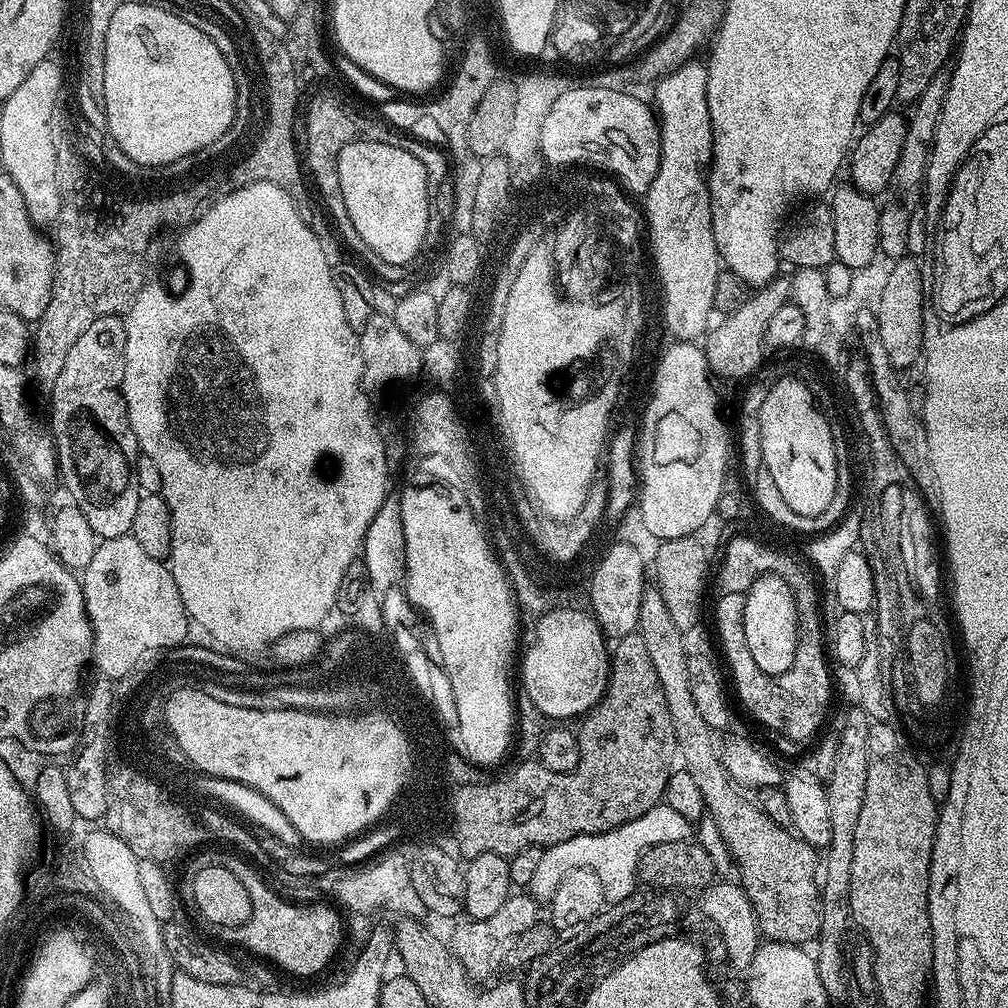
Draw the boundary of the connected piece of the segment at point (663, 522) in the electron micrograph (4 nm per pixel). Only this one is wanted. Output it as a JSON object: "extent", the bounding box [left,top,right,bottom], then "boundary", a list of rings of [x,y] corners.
{"extent":[638,342,730,541],"boundary":[[[679,342],[666,348],[655,367],[650,384],[652,410],[646,414],[638,433],[638,508],[645,530],[656,536],[657,541],[697,535],[703,524],[717,515],[719,496],[725,490],[730,467],[728,432],[720,417],[720,404],[711,378],[703,347],[696,342]]]}

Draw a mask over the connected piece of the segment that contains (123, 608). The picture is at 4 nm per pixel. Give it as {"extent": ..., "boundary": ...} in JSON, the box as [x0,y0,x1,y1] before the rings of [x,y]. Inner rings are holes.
{"extent":[82,534,188,675],"boundary":[[[131,534],[100,540],[97,543],[94,558],[90,558],[90,566],[82,569],[82,587],[84,605],[92,627],[91,663],[99,661],[105,672],[119,675],[131,668],[141,652],[148,651],[148,648],[175,643],[184,635],[184,618],[188,612],[184,609],[182,594],[178,594],[178,586],[174,586],[172,569],[165,561],[150,558],[150,554],[146,554],[142,546],[138,546]]]}

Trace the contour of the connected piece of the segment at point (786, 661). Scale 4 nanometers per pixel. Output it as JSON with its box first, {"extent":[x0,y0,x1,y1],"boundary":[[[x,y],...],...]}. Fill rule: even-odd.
{"extent":[746,576,800,676],"boundary":[[[760,576],[746,588],[746,646],[754,657],[754,668],[768,676],[777,676],[794,662],[800,621],[796,618],[796,596],[780,576]]]}

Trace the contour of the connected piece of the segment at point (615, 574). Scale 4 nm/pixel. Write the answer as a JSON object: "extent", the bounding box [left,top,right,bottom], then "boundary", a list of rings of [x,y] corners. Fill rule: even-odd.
{"extent":[586,544,646,641],"boundary":[[[616,544],[600,560],[596,573],[592,576],[592,589],[586,596],[590,601],[592,615],[605,637],[618,641],[623,636],[633,635],[639,622],[639,607],[646,589],[644,582],[644,560],[636,556],[636,548],[632,544]]]}

